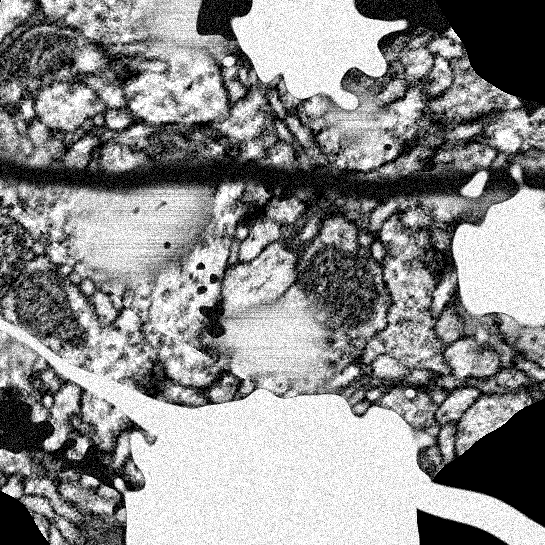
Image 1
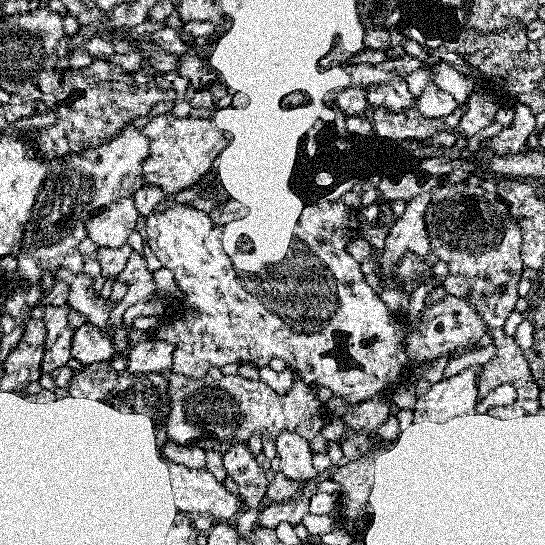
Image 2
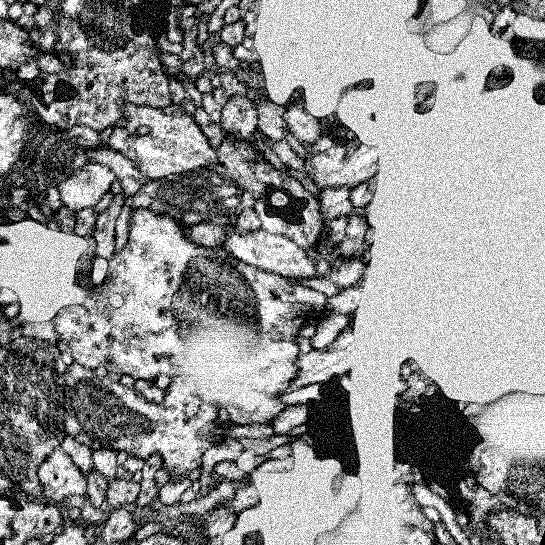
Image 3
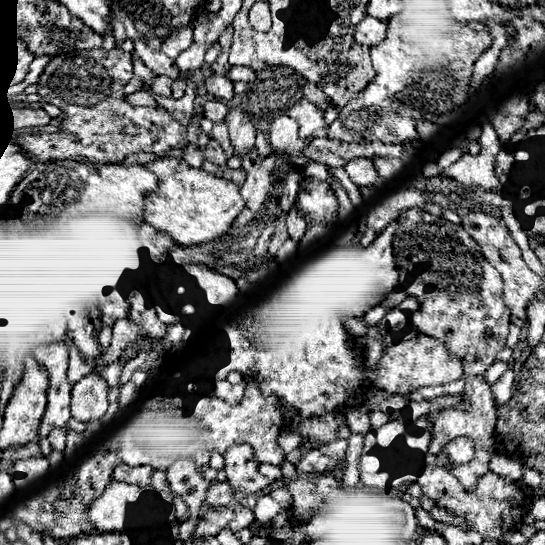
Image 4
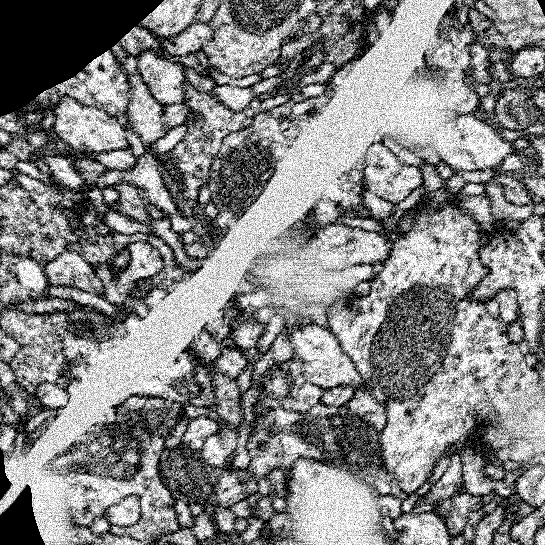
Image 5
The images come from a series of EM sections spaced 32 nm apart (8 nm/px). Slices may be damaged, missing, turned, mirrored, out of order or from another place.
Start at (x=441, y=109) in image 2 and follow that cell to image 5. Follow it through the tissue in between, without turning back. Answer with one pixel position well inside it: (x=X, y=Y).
(x=147, y=260)

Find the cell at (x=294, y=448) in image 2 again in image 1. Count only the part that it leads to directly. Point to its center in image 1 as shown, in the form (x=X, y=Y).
(x=66, y=403)

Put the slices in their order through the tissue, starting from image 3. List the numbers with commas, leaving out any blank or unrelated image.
3, 1, 5, 4, 2

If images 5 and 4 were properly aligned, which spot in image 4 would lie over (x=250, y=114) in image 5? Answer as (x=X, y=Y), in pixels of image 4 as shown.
(x=514, y=310)

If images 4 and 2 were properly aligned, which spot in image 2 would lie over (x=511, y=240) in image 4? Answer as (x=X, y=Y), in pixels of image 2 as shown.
(x=540, y=198)

